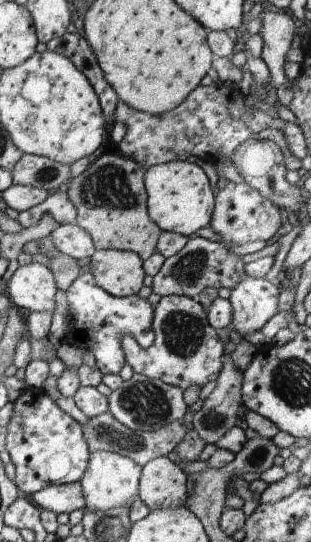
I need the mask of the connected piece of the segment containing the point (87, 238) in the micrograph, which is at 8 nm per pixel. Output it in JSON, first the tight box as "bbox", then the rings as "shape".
{"bbox":[50,222,96,259],"shape":[[[76,222],[59,225],[50,237],[55,248],[69,259],[90,257],[96,249],[91,235]]]}

